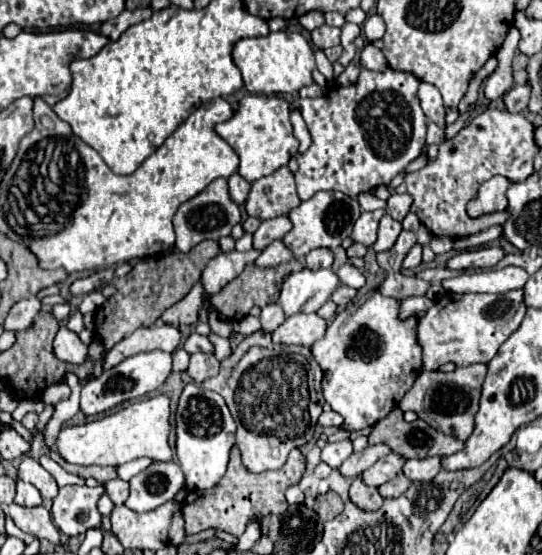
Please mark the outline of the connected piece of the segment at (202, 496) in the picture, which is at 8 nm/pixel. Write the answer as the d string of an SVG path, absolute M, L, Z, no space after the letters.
M233 445L225 477L213 489L189 491L185 501L181 503L185 531L191 535L191 533L199 533L199 531L213 527L217 531L225 531L225 533L231 533L235 537L241 537L249 519L261 519L269 513L283 513L289 507L287 499L285 499L285 491L287 491L287 487L301 481L305 467L307 467L305 455L299 449L293 449L289 453L287 463L281 469L265 471L265 473L257 475L257 473L251 473L243 465L241 451L237 445Z

